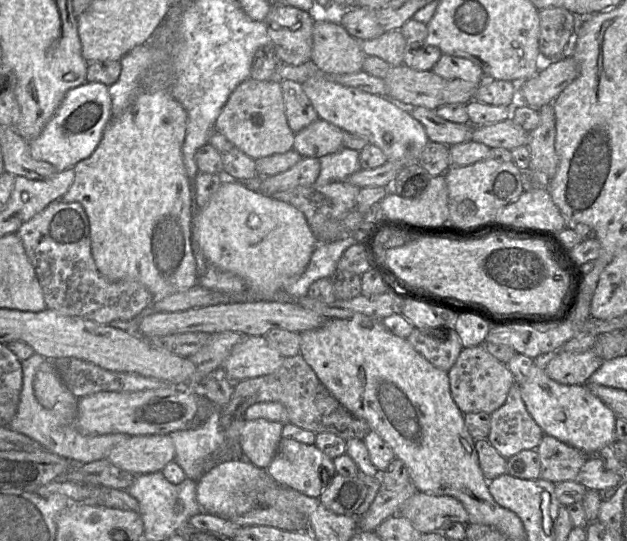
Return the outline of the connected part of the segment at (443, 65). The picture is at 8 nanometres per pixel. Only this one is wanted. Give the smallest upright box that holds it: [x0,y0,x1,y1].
[432,54,485,85]

